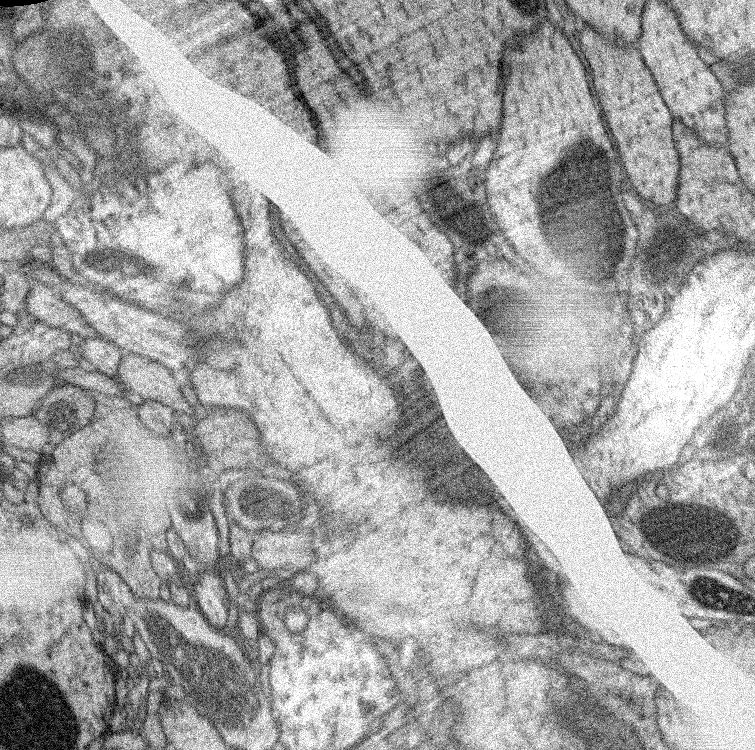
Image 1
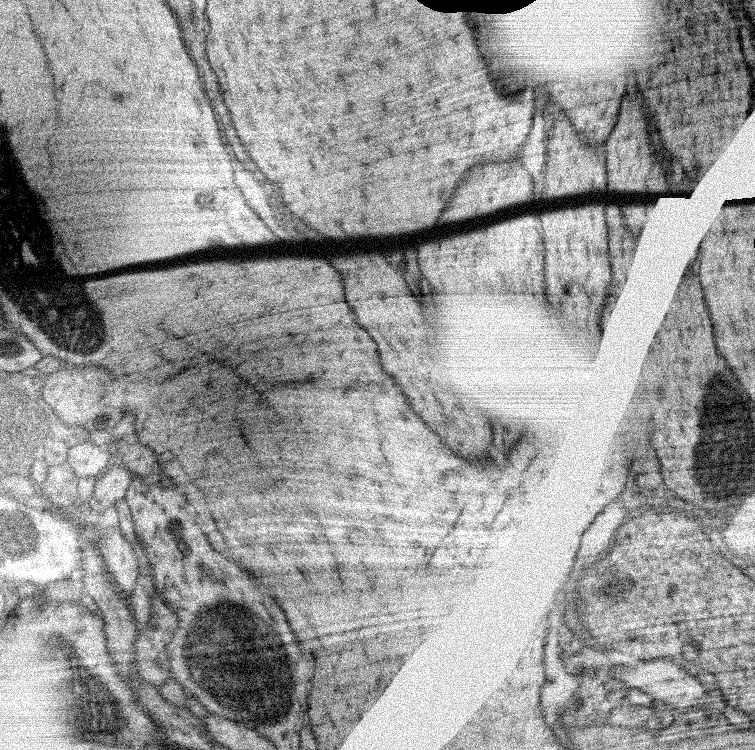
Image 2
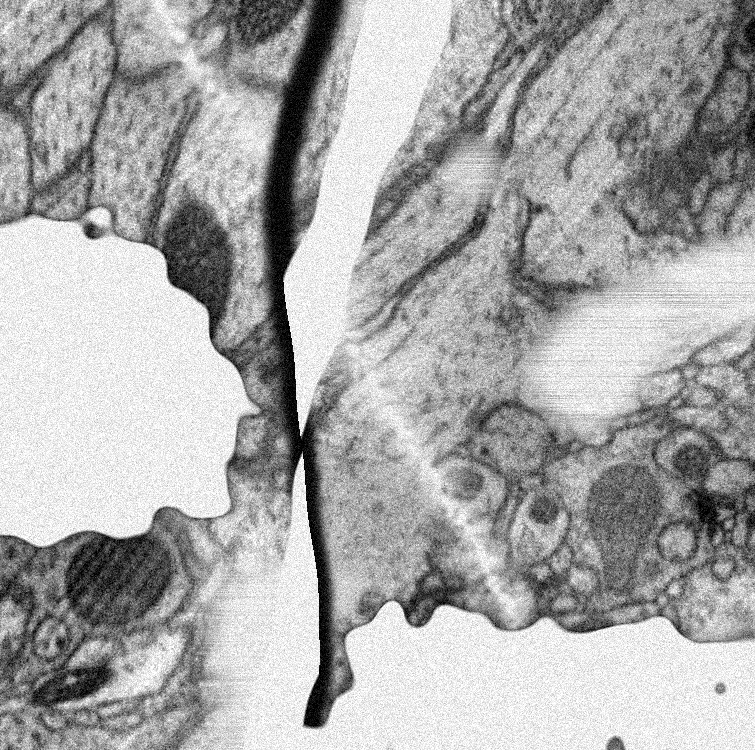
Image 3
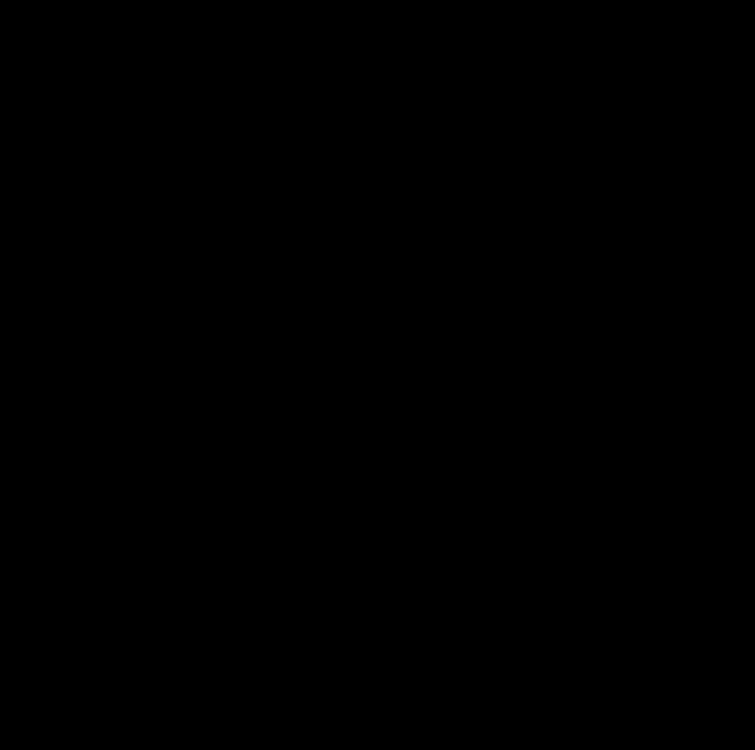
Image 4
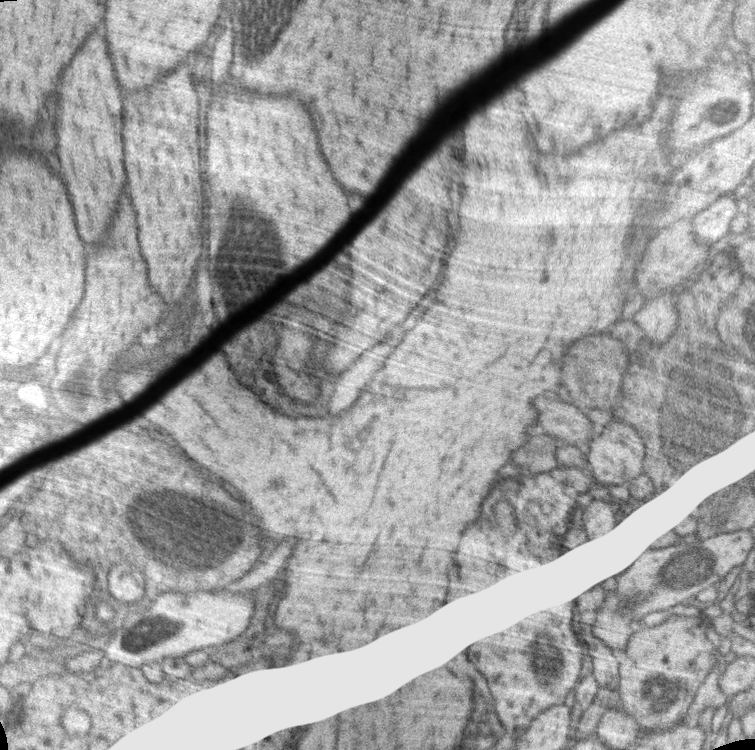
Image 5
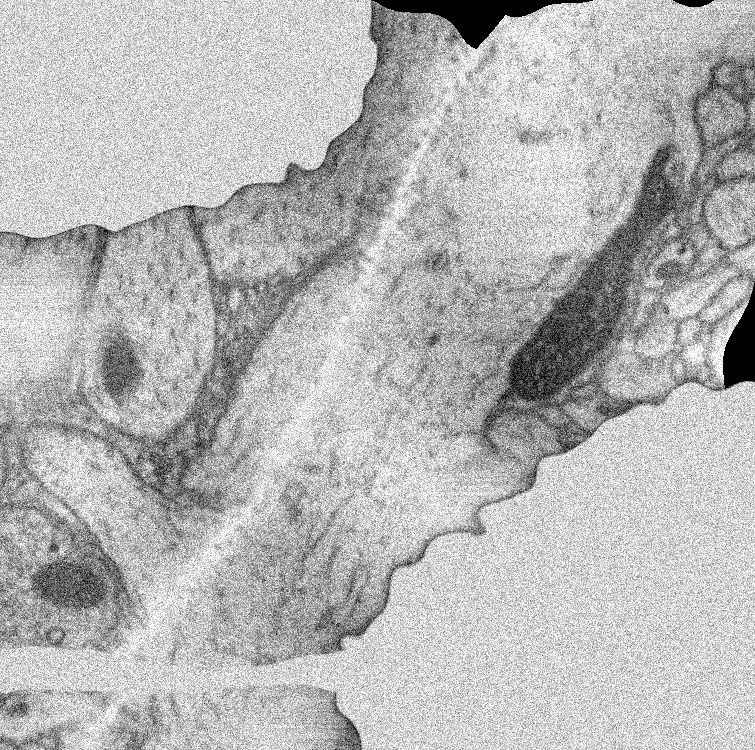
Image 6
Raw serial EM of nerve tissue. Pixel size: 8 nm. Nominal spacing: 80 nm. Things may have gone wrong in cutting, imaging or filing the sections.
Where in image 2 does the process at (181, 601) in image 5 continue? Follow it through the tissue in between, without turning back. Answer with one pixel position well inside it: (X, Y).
(661, 677)

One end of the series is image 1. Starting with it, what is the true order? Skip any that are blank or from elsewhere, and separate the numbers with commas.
1, 3, 5, 6, 2

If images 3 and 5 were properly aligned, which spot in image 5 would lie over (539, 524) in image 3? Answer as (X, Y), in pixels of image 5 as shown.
(613, 448)

